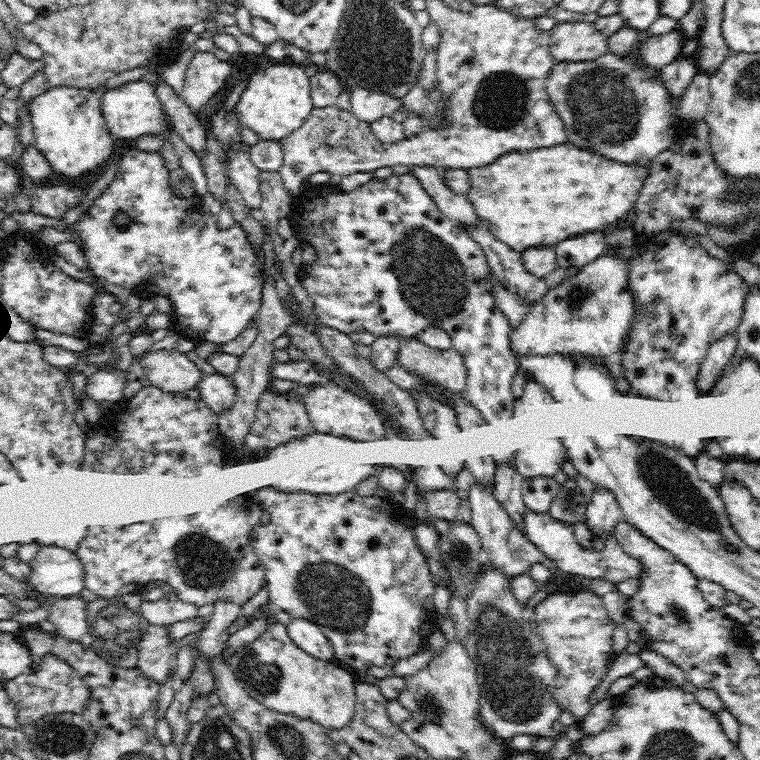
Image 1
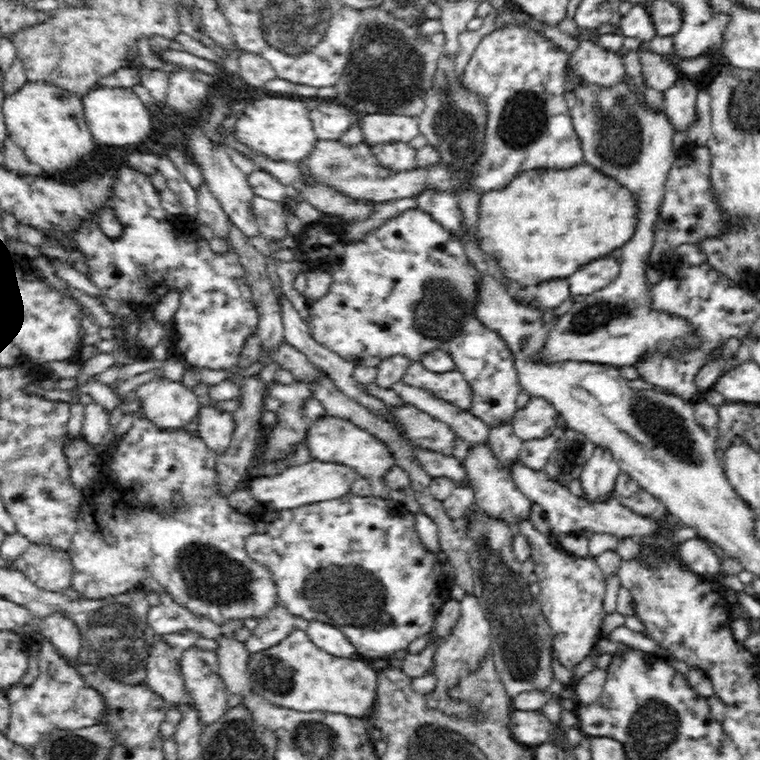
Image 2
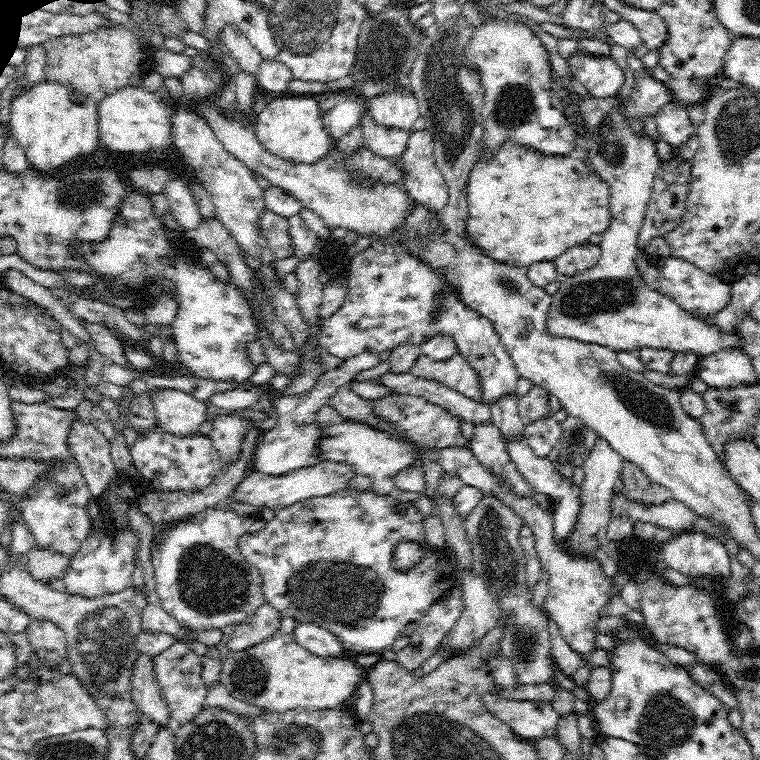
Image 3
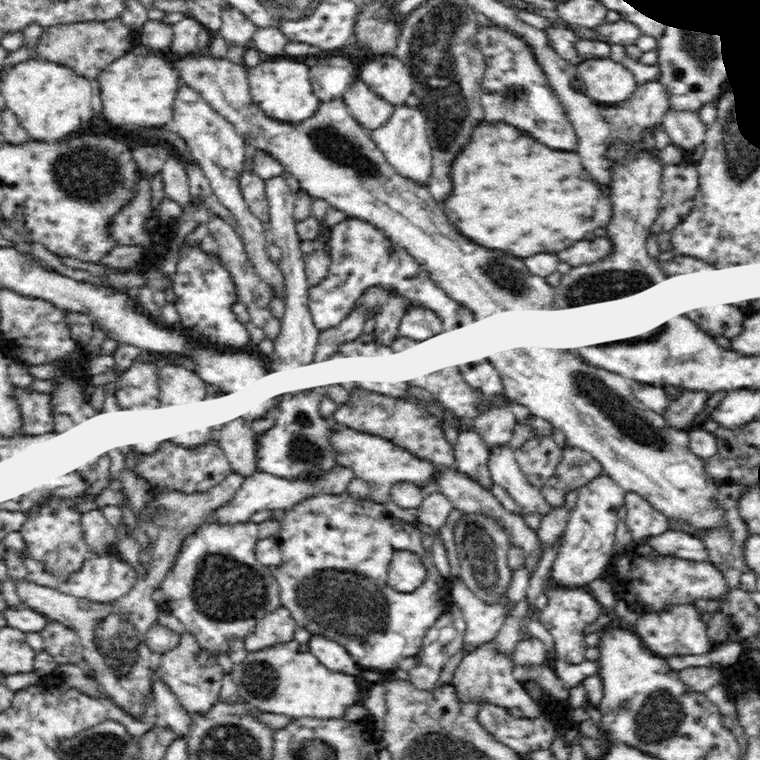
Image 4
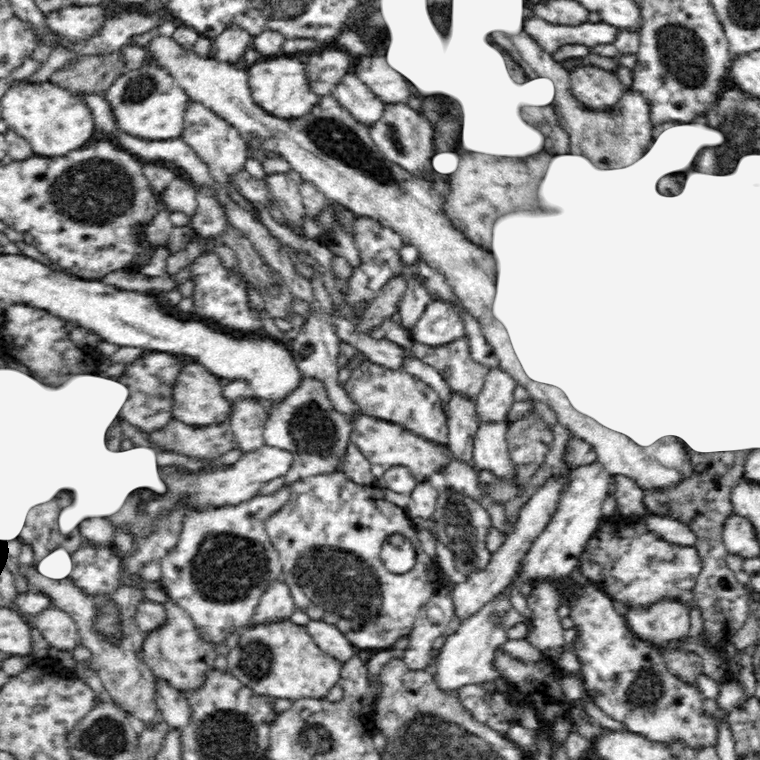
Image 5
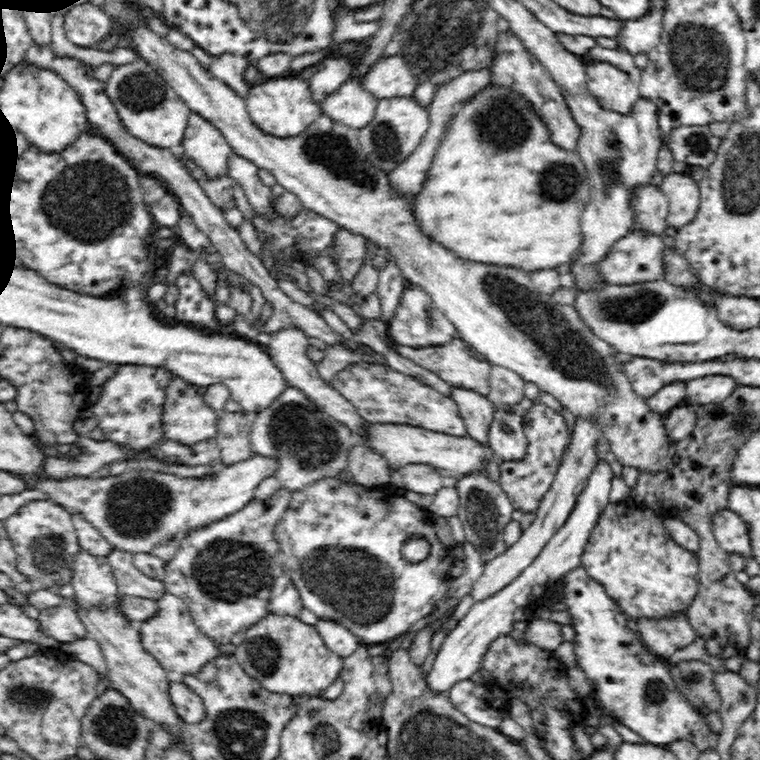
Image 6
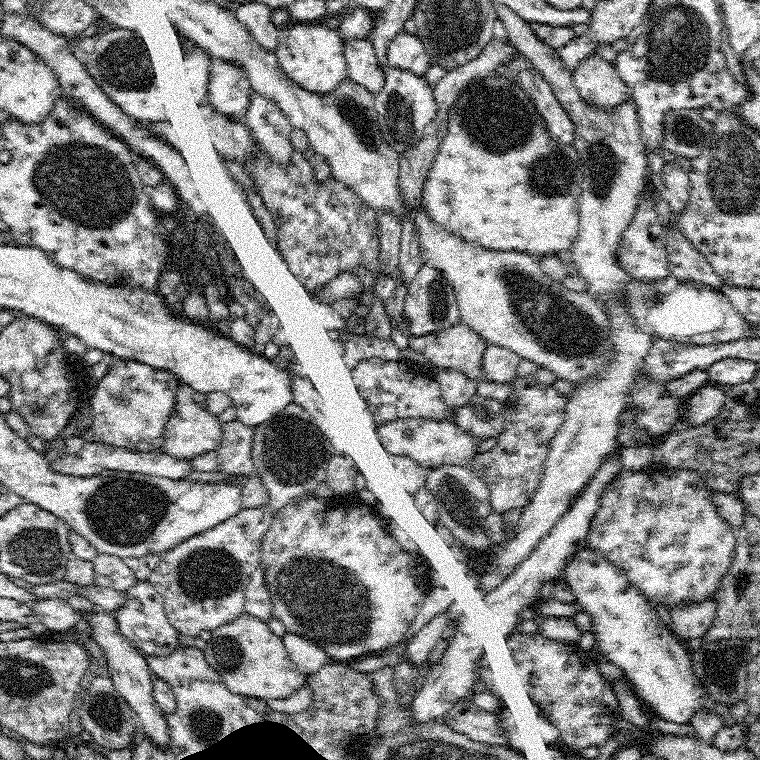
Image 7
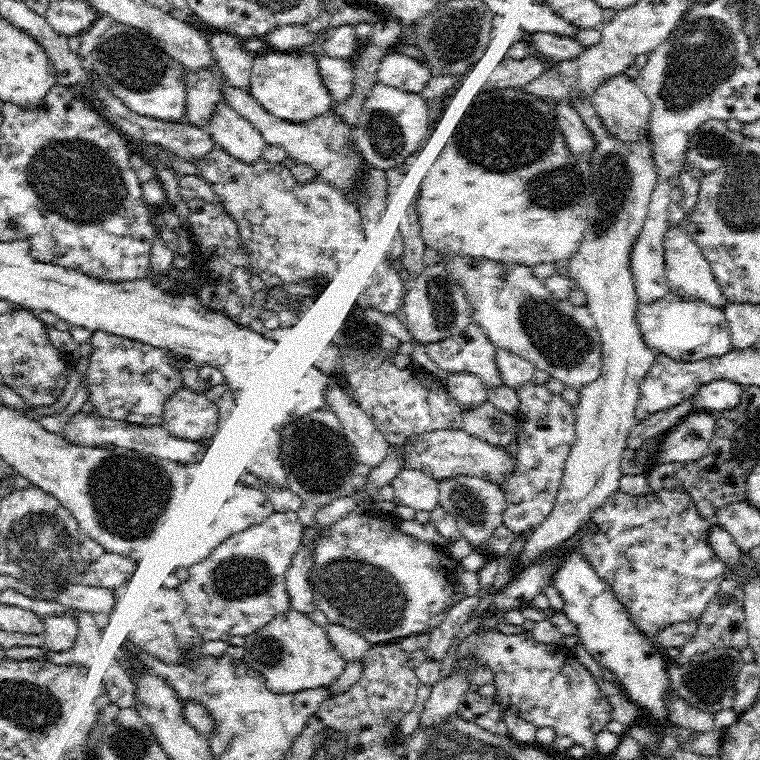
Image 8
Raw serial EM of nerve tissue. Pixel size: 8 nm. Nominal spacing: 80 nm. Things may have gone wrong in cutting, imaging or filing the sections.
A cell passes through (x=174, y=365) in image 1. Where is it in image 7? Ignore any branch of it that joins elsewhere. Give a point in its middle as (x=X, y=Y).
(x=192, y=433)

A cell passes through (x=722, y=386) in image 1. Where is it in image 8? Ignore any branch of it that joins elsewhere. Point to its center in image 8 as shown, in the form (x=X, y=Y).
(x=718, y=395)

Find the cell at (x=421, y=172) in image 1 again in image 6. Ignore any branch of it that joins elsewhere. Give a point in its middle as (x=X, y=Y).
(x=393, y=133)

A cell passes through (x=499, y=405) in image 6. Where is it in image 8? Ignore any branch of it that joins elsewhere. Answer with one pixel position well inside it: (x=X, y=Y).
(x=515, y=369)

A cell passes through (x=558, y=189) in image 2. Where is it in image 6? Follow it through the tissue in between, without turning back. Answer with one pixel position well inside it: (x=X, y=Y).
(x=484, y=195)

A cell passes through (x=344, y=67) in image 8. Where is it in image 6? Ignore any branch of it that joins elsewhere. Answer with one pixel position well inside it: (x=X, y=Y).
(x=346, y=102)

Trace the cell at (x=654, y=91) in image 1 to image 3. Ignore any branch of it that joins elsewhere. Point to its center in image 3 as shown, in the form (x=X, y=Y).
(x=613, y=305)

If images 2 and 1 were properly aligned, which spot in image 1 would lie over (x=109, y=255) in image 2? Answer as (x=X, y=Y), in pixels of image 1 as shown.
(x=117, y=240)

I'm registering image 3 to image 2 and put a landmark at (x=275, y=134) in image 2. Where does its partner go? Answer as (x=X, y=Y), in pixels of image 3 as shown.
(x=289, y=142)

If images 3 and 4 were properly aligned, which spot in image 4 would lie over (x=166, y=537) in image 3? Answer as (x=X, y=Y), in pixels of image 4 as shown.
(x=174, y=546)

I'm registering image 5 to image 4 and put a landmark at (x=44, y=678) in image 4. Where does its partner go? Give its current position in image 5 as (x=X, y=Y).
(x=39, y=664)

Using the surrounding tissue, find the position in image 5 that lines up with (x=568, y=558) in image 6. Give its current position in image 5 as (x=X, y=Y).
(x=555, y=561)

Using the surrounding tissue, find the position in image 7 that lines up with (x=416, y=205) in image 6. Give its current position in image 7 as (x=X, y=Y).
(x=431, y=193)

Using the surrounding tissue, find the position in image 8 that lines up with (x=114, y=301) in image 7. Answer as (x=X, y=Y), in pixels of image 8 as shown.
(x=102, y=291)

